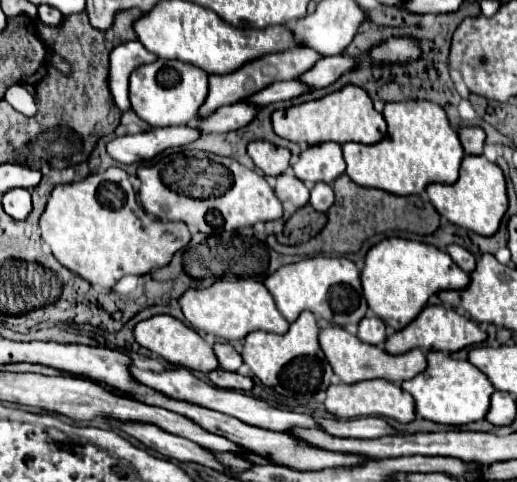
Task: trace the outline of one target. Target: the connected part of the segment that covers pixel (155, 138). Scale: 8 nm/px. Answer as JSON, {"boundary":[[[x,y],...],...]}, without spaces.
{"boundary":[[[169,126],[169,128],[153,128],[143,134],[127,134],[115,138],[107,144],[107,152],[121,164],[133,164],[151,160],[167,148],[185,146],[195,142],[201,136],[193,126]]]}

